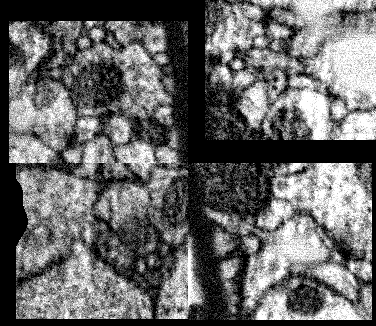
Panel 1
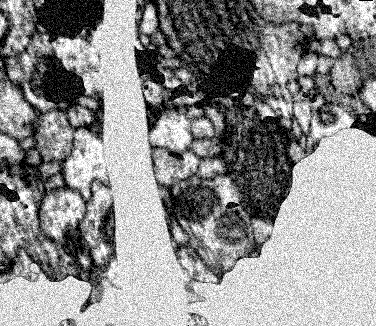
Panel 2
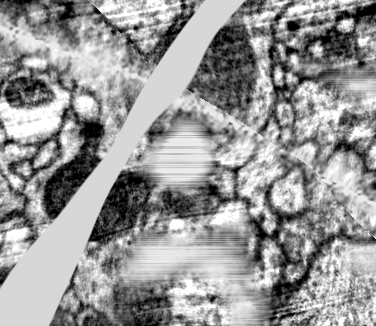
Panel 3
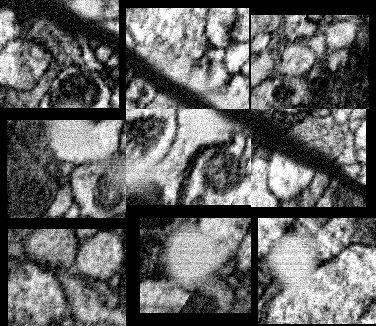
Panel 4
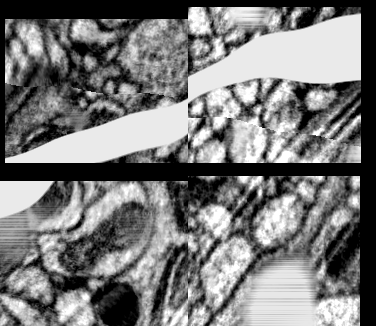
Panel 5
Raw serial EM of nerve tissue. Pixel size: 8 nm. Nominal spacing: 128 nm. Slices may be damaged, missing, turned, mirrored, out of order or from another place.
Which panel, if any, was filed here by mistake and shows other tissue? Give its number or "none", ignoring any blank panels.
none

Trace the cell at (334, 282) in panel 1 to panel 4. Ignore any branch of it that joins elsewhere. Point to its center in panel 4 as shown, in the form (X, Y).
(99, 259)

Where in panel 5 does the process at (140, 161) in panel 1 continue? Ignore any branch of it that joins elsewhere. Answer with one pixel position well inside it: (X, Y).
(220, 273)

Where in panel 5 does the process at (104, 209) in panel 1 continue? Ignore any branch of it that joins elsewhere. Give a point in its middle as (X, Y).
(279, 218)

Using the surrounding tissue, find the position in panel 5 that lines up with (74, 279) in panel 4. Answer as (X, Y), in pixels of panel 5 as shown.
(43, 321)

